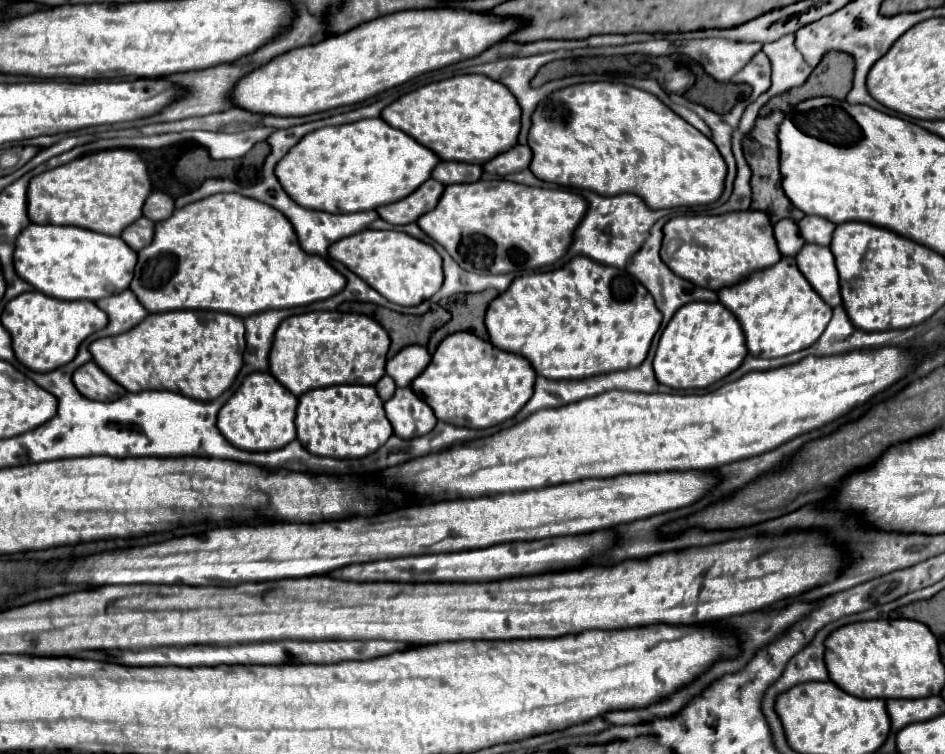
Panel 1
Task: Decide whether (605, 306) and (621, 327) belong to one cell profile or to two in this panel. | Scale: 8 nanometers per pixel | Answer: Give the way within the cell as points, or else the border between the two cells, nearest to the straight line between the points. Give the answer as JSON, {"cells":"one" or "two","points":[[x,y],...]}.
{"cells":"one","points":[[622,325]]}

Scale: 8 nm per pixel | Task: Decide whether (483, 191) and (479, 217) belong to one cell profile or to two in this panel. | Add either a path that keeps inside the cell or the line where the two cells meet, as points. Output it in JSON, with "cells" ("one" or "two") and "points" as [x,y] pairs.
{"cells":"one","points":[[480,209]]}

